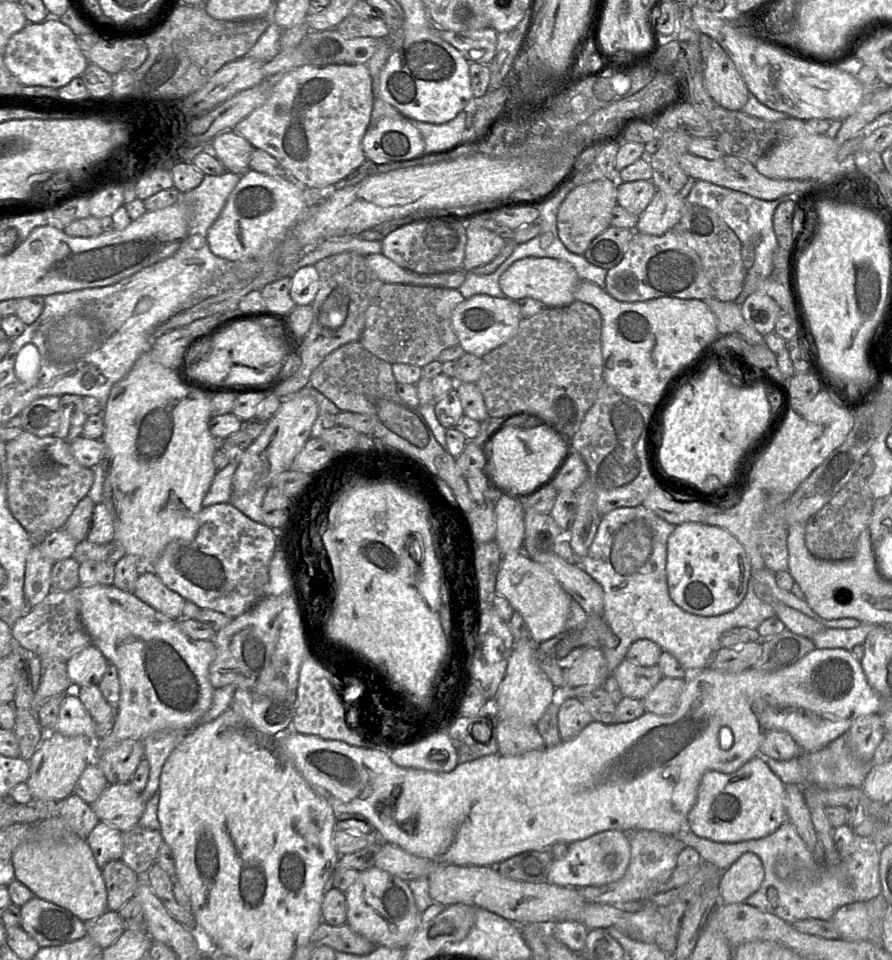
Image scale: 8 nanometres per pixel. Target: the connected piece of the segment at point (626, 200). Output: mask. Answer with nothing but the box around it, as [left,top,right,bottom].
[617,180,656,216]

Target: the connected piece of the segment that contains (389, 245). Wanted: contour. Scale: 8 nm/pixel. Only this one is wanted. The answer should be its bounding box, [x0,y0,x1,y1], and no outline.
[381,221,467,275]

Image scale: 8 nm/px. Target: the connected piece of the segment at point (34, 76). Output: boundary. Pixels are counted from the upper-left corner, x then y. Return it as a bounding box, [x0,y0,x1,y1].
[4,16,89,88]

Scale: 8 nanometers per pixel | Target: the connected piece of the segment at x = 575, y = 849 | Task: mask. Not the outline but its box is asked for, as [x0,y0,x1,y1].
[545,830,630,887]

